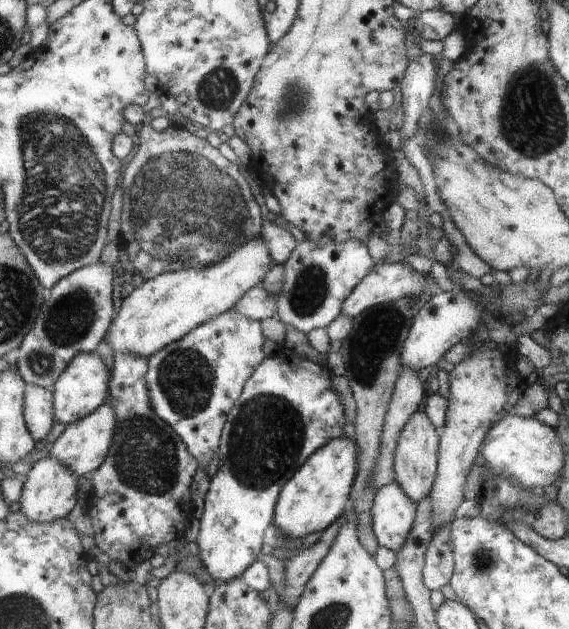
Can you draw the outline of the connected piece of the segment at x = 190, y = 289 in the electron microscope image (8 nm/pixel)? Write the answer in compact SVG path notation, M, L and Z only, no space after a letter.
M253 238L215 266L170 271L148 279L124 300L110 329L106 341L112 346L114 355L131 352L151 358L159 350L183 340L195 328L233 309L265 276L271 262L269 255L265 240Z

